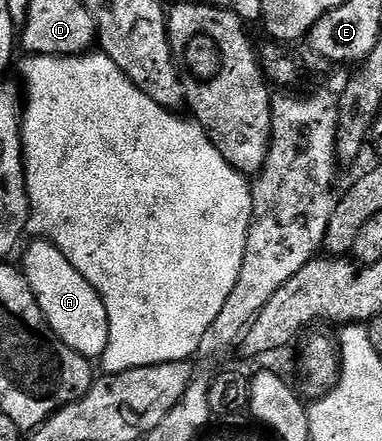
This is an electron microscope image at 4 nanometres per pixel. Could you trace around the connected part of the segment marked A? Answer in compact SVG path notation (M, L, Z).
M36 239L35 244L27 248L23 256L21 271L29 282L29 290L33 290L33 298L37 298L37 306L41 306L41 314L45 314L47 325L73 350L88 358L101 358L105 354L105 346L109 342L109 318L105 314L105 302L73 270L69 258L57 250L48 240Z

